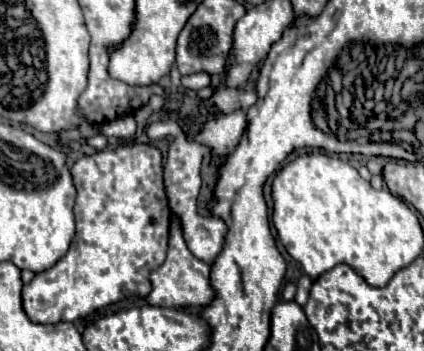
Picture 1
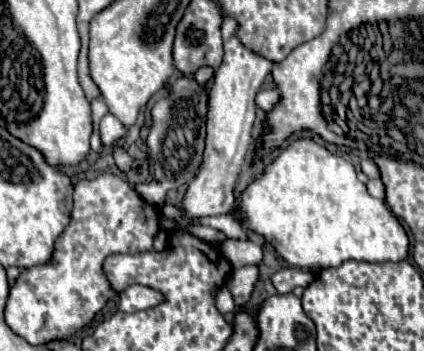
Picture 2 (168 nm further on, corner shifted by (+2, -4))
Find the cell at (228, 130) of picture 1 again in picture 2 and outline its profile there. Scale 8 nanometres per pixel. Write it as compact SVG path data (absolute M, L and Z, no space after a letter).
M222 16L222 40L224 40L224 60L214 74L214 82L210 88L208 100L208 128L206 128L206 150L204 150L204 164L198 176L188 184L188 190L182 198L180 210L184 216L180 220L172 220L168 216L160 218L160 229L154 238L154 249L162 251L167 245L166 230L172 226L190 226L194 218L202 216L218 216L228 214L234 208L234 188L238 176L242 172L246 154L252 146L252 126L254 126L254 98L272 70L272 62L248 52L236 38L236 22L228 16Z

